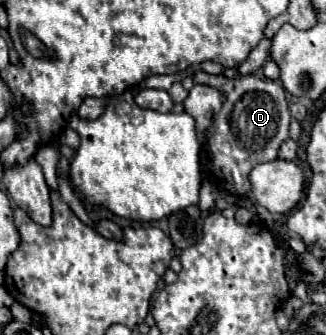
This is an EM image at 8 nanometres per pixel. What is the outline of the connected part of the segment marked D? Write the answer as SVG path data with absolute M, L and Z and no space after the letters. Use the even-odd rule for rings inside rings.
M203 71L195 73L195 83L205 83L219 87L227 99L223 109L213 119L213 125L207 133L208 149L212 155L213 177L215 183L229 193L249 195L251 183L249 173L257 163L275 161L279 155L279 147L285 139L289 139L291 113L285 97L285 89L271 79L259 79L255 75L223 79L223 75L207 75ZM225 83L225 89L223 89ZM247 179L247 187L245 187Z

